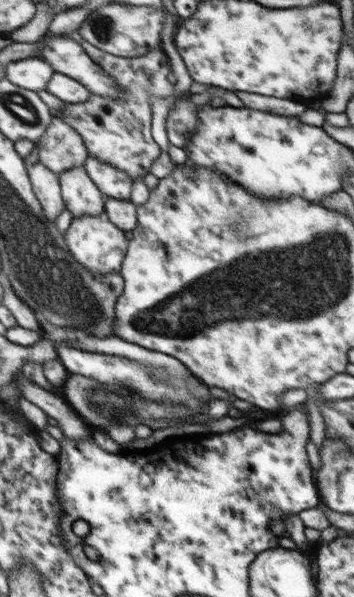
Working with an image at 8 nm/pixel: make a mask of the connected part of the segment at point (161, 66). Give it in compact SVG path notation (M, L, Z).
M81 39L79 44L95 65L115 79L122 90L122 95L119 95L118 99L112 99L90 93L86 101L64 102L62 111L57 111L53 116L75 129L83 139L88 154L114 166L117 170L122 170L133 180L144 178L161 151L151 133L152 113L149 98L170 97L173 93L174 84L167 79L169 72L172 71L170 60L162 49L147 52L144 56L127 58L104 52L86 40Z

